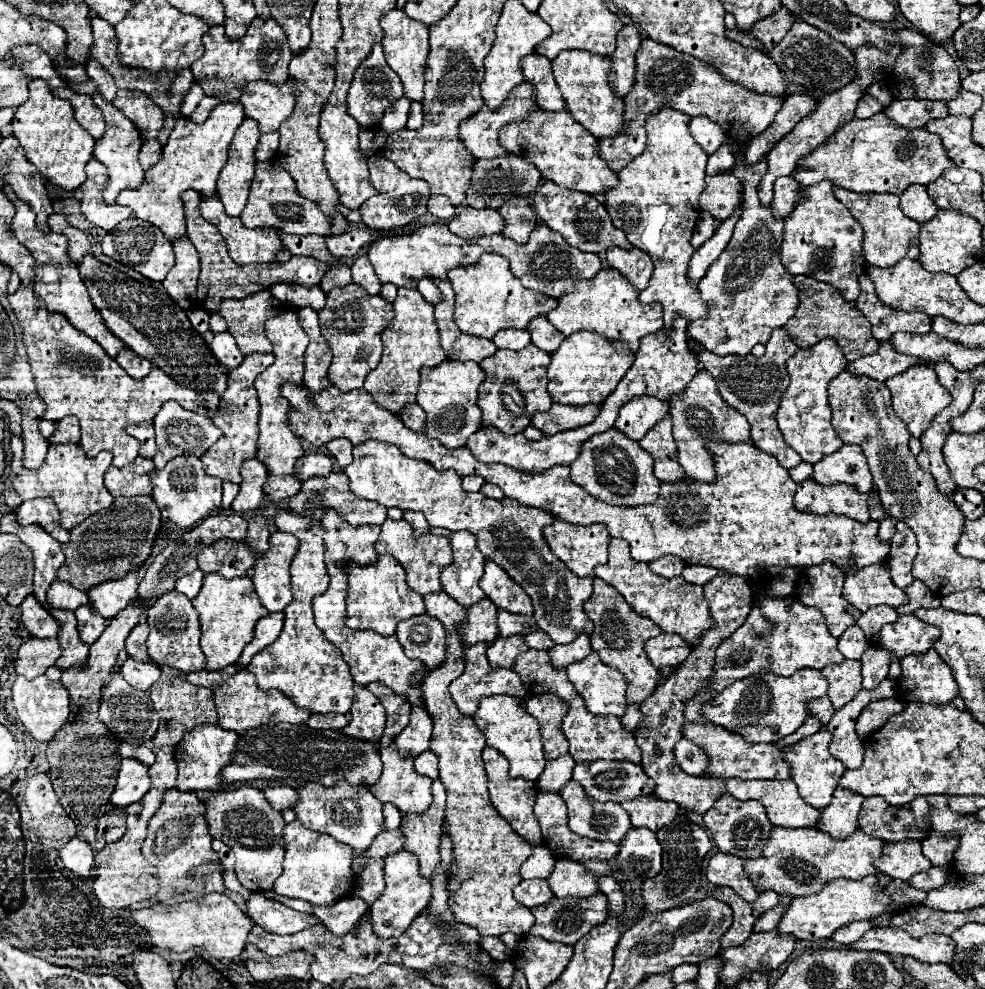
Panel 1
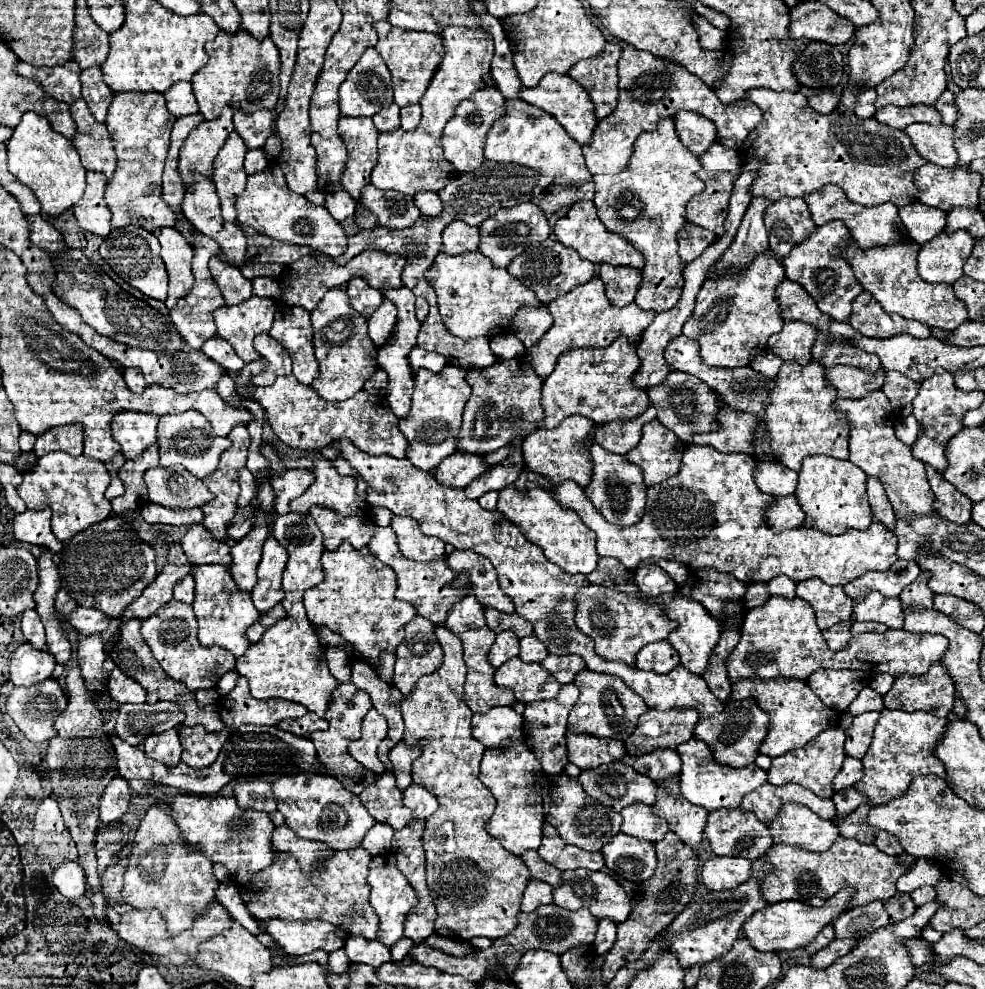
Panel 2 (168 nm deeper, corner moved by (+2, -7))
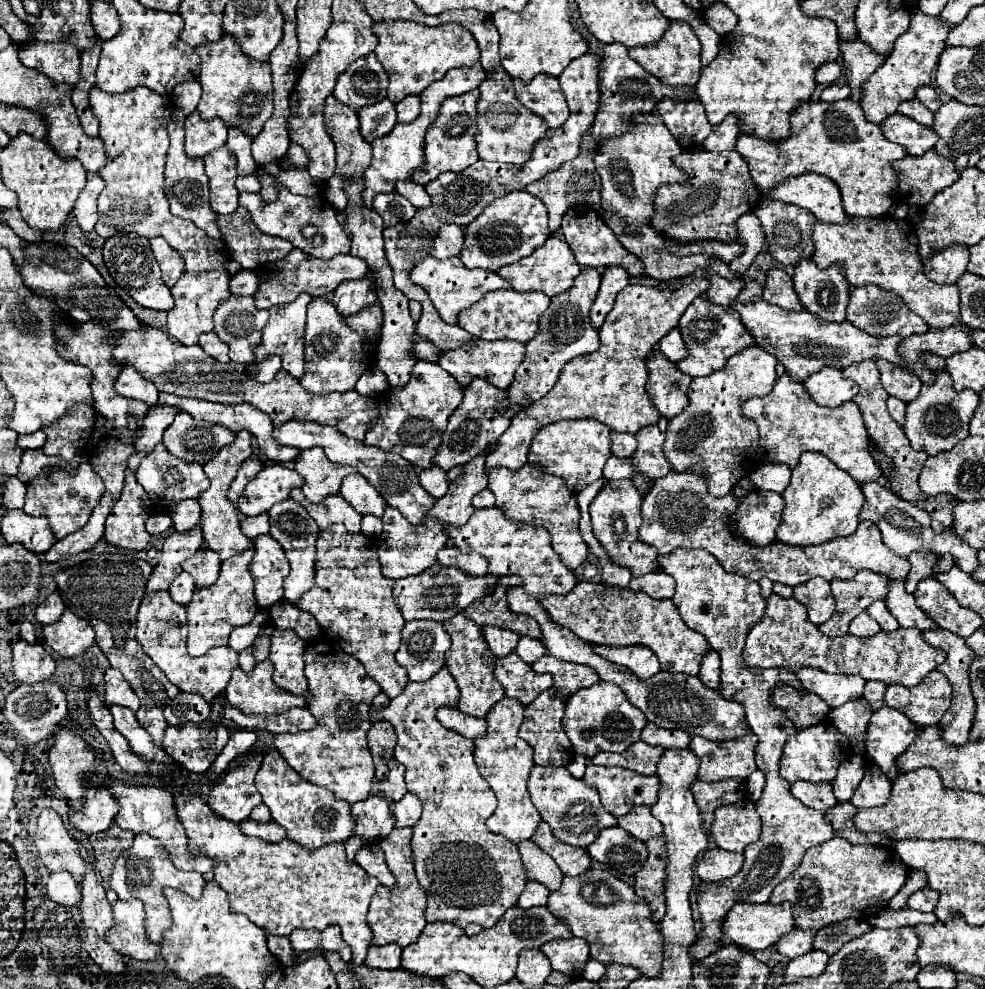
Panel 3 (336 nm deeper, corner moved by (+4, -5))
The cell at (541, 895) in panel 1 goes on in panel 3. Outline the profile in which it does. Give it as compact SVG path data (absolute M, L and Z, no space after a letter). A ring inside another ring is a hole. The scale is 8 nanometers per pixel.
M528 881L522 895L518 897L518 907L522 909L530 909L536 905L546 905L550 891L544 885L538 885L536 881Z

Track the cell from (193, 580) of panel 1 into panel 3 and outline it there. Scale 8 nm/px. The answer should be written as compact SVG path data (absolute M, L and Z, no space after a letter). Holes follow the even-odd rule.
M182 571L182 573L172 581L168 593L170 593L170 597L172 597L176 603L188 605L188 603L190 603L190 597L192 597L192 593L194 593L194 579L192 579L188 573Z

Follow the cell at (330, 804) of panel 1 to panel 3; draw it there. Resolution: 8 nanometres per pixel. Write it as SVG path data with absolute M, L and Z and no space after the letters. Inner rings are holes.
M276 749L264 755L264 761L260 771L256 773L254 785L258 793L262 795L262 803L272 813L272 821L284 827L286 837L290 841L306 849L318 849L334 841L342 843L350 839L350 833L354 829L354 819L350 817L350 805L346 805L346 801L338 801L326 787L310 783L302 775L298 775L294 769L290 769L290 765L284 761L284 757Z

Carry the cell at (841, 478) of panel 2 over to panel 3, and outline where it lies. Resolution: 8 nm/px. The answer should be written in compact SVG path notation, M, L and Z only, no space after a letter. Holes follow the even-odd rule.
M804 453L800 457L800 463L792 469L790 485L782 497L784 511L776 529L776 541L794 547L820 545L836 537L852 535L858 527L858 513L864 501L864 493L850 473L838 469L838 465L820 453Z

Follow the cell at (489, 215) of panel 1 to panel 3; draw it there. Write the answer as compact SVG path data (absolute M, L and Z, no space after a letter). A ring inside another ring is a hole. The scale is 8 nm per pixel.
M442 225L432 247L432 257L448 259L456 257L464 245L464 229L458 225Z

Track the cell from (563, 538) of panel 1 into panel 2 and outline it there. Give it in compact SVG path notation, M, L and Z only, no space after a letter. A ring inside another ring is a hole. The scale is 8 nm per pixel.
M508 485L504 487L504 491L500 491L498 511L504 513L512 523L516 523L524 531L528 541L538 545L544 551L544 555L552 563L560 565L566 573L588 575L596 569L600 555L596 551L594 531L588 529L574 511L564 511L564 507L560 507L552 499L552 495L548 495L546 489L532 487L528 495L516 495L516 491L512 491L512 485Z

